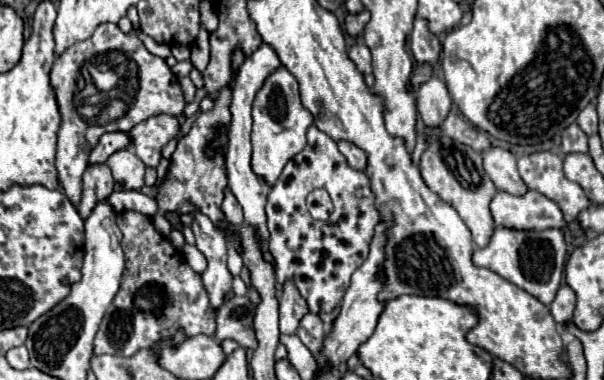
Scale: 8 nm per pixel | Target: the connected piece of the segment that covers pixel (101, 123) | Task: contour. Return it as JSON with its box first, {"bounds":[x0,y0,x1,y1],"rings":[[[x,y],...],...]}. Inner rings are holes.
{"bounds":[50,24,186,206],"rings":[[[100,24],[88,40],[66,48],[54,60],[50,82],[56,90],[62,114],[56,170],[60,186],[74,206],[78,206],[82,198],[82,174],[88,166],[88,156],[104,132],[130,132],[136,124],[154,114],[178,116],[186,106],[182,90],[168,64],[150,54],[134,30],[124,34],[116,24]],[[102,74],[112,78],[112,88],[108,88],[108,92],[102,88]]]}

